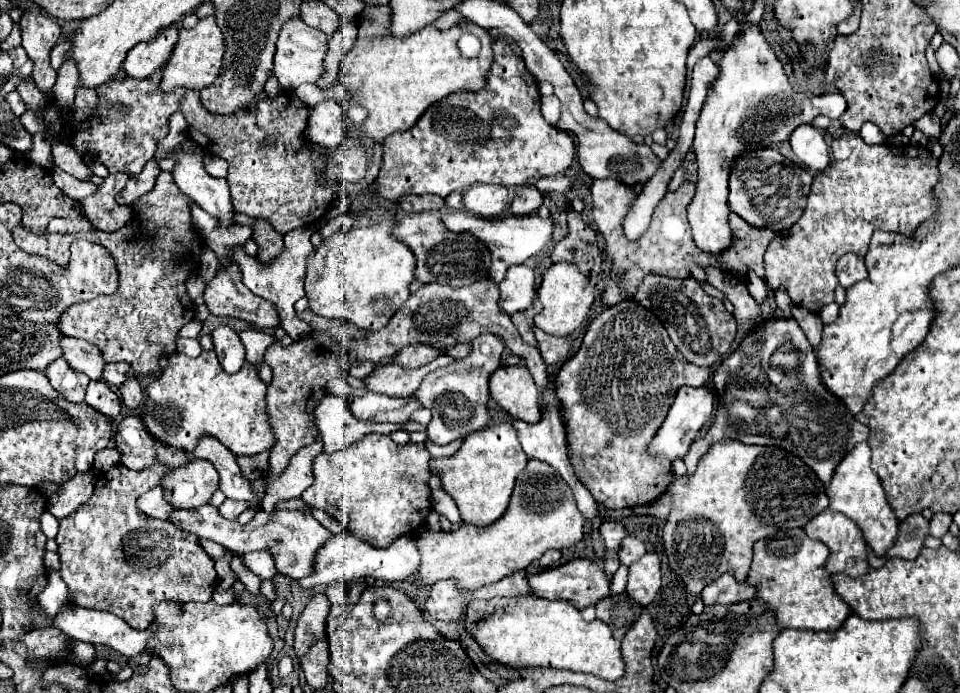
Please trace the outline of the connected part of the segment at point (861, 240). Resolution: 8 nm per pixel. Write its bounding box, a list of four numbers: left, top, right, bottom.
[765,133,939,313]

